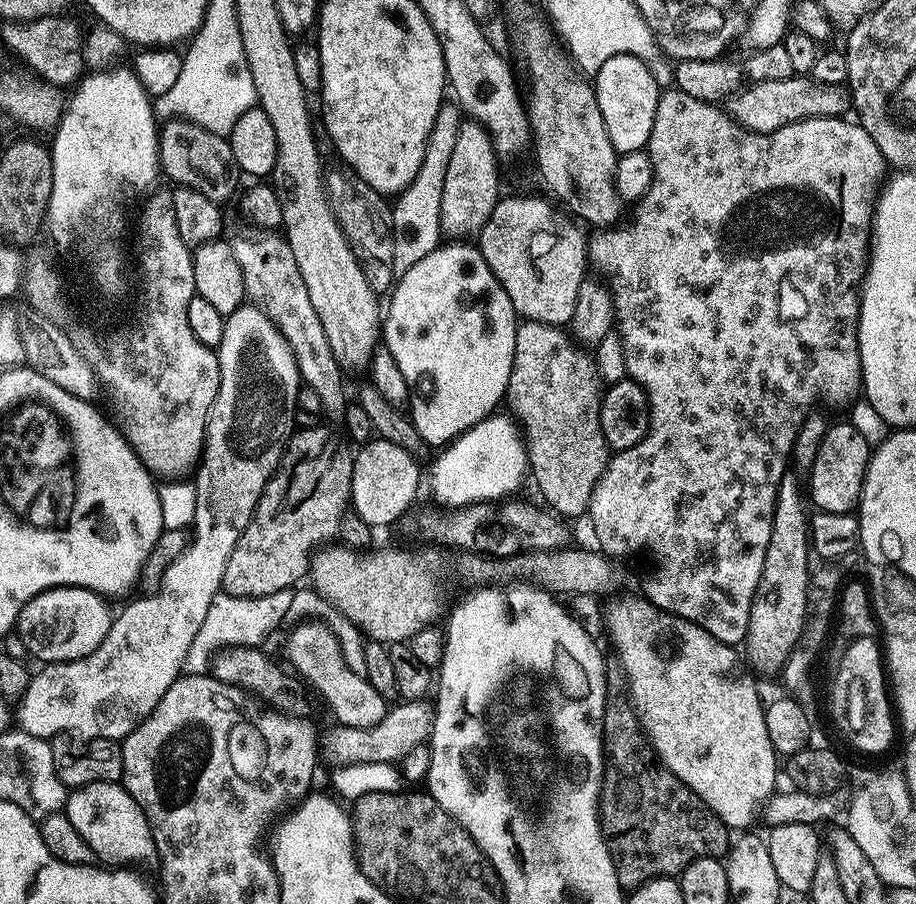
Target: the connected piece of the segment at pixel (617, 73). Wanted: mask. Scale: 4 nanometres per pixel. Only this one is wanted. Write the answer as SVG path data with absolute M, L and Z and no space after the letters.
M623 56L610 58L594 76L598 110L602 110L602 122L606 122L606 134L610 134L610 142L618 154L647 149L656 113L655 99L640 100L644 96L644 88L655 86L655 78L644 68L631 68L628 62Z

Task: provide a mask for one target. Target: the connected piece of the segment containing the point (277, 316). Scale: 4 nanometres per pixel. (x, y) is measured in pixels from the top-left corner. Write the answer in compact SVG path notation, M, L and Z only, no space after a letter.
M260 234L257 240L240 240L232 244L235 257L238 258L239 268L243 272L245 293L259 305L266 314L275 321L278 329L285 336L297 358L301 381L314 390L321 399L326 420L341 423L344 419L345 406L348 397L344 390L344 371L334 358L330 342L326 339L326 332L314 306L310 303L310 296L302 282L301 271L294 259L294 252L290 250L287 239L283 235Z

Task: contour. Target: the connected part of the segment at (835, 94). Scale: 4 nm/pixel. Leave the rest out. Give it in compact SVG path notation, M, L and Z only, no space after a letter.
M794 74L778 82L758 80L749 83L731 101L731 115L749 132L770 132L774 127L772 116L777 125L792 124L796 120L813 120L814 118L840 118L848 108L848 92L845 85L827 84L812 79L808 74Z

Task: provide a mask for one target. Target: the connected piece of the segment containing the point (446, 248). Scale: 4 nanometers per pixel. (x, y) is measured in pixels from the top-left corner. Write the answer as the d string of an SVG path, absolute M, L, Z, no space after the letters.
M448 242L436 248L430 254L416 262L414 266L401 273L397 282L393 285L390 302L386 304L384 317L382 320L382 342L385 349L388 349L394 360L398 363L398 368L402 376L406 378L409 391L410 419L418 434L421 434L425 445L437 448L447 445L462 432L472 428L478 421L487 419L497 408L499 402L505 399L508 391L510 370L513 368L514 339L517 338L516 330L518 327L518 317L513 309L506 290L502 289L501 284L494 278L493 272L486 265L486 260L482 258L479 247L472 248L468 242Z

